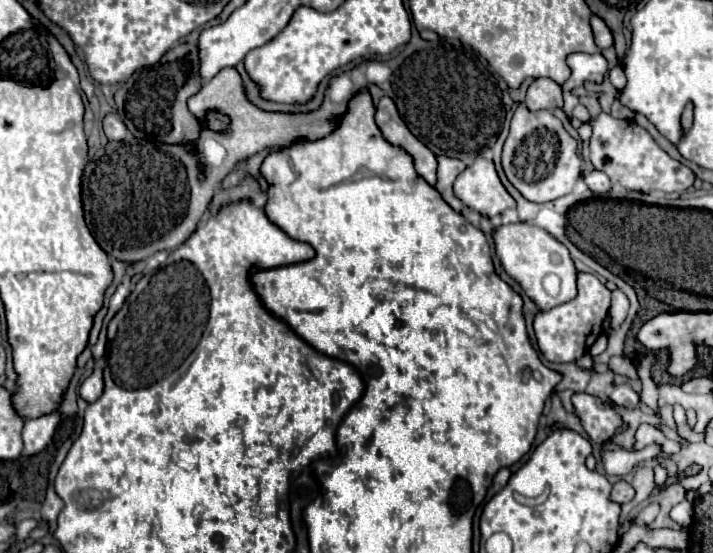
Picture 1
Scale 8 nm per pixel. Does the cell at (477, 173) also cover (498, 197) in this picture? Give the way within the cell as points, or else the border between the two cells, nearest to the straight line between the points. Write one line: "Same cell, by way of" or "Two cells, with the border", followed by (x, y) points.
Same cell, by way of (485, 186)

